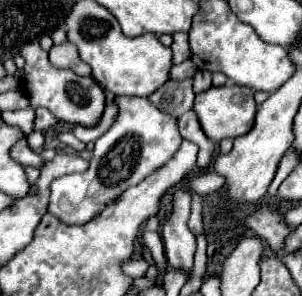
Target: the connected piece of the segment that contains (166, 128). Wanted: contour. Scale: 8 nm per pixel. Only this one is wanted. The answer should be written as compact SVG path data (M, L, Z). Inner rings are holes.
M116 97L120 113L114 125L95 142L88 171L62 175L50 185L48 213L70 225L84 225L94 219L110 201L118 199L128 187L138 185L150 173L166 165L180 149L182 137L176 119L158 111L144 97Z

